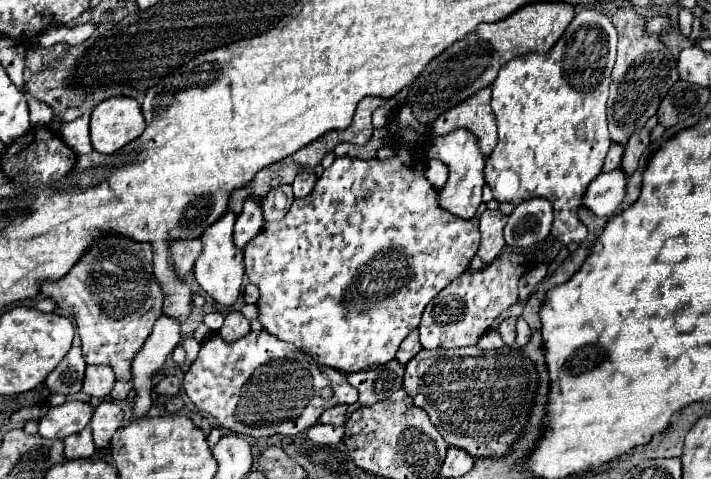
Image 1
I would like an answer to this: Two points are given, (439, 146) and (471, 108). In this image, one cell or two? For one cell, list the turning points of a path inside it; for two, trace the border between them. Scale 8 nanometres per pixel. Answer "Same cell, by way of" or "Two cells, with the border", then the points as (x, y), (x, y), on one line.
Two cells, with the border (430, 135), (441, 137), (449, 135), (452, 131), (458, 129), (466, 129), (477, 139), (485, 160)

